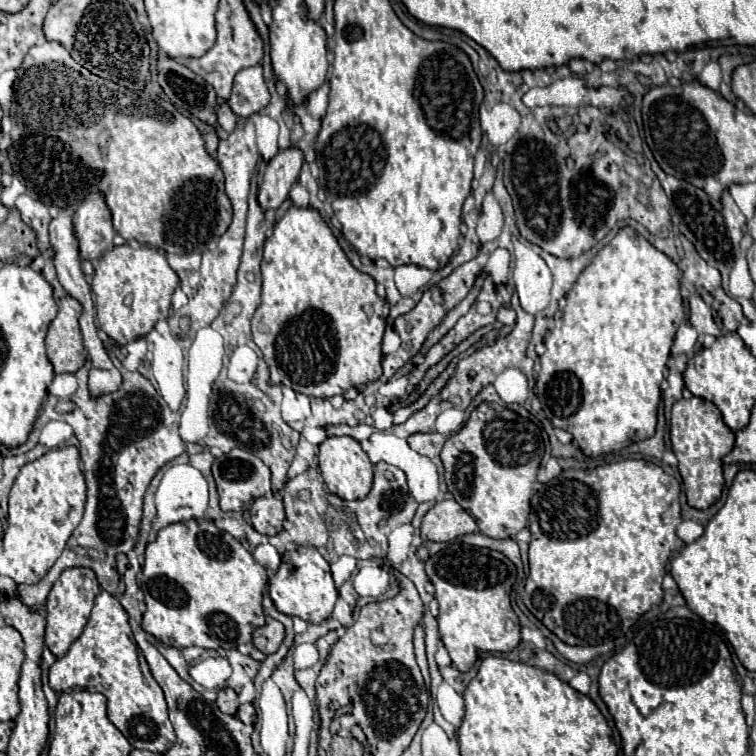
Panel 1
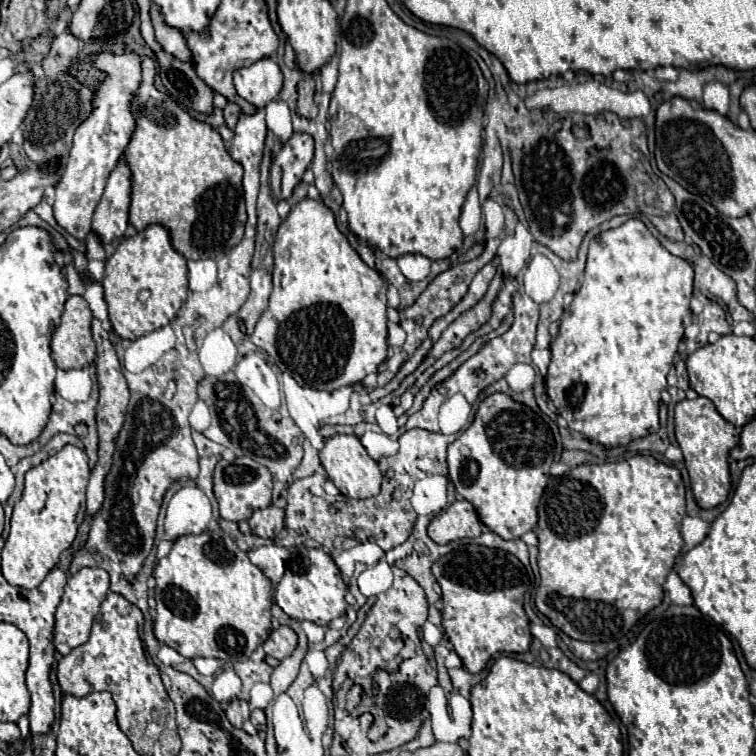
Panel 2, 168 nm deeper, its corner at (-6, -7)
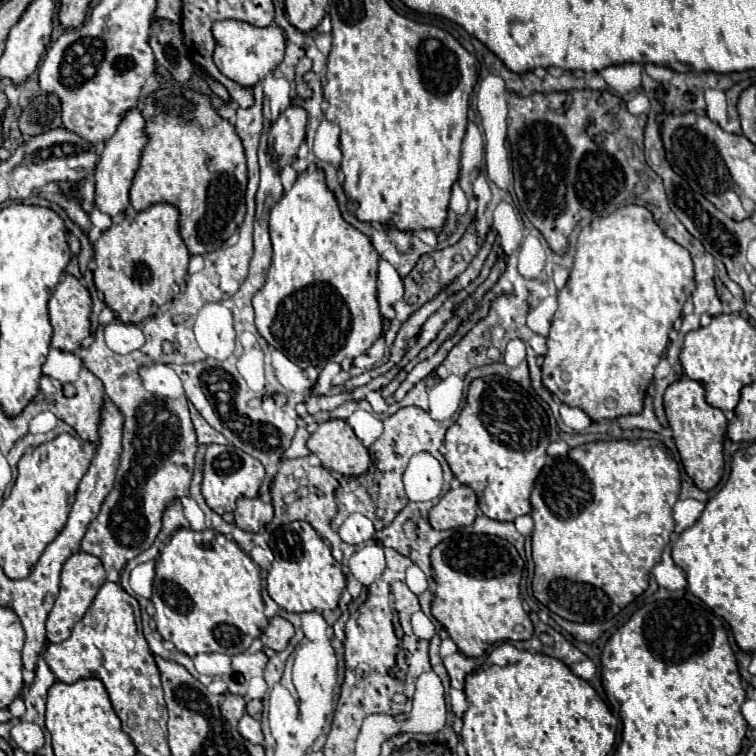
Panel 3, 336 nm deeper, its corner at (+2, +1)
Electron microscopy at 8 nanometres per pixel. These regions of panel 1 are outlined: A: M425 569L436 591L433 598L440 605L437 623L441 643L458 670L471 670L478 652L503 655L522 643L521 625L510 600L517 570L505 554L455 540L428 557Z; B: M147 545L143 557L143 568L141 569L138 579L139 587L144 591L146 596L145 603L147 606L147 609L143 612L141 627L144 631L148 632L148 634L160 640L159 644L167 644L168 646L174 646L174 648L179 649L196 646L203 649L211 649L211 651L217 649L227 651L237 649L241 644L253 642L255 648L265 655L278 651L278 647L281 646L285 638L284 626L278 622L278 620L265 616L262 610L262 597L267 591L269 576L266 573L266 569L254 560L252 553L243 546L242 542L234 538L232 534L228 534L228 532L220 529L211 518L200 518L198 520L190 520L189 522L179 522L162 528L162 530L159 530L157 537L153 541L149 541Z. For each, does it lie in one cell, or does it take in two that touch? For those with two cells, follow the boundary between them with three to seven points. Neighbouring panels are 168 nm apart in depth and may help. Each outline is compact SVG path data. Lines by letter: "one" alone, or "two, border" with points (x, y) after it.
A: one
B: two, border (267, 617), (264, 624), (252, 633), (253, 641)

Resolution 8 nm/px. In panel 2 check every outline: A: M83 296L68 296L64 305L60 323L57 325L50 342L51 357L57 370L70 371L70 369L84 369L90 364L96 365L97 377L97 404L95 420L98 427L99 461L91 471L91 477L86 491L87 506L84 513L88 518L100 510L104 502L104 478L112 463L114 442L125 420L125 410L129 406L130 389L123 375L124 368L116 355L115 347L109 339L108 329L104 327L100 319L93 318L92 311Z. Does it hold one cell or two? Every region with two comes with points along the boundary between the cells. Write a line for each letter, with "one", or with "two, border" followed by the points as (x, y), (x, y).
A: two, border (93, 318), (90, 321), (90, 331), (96, 350), (94, 362)

